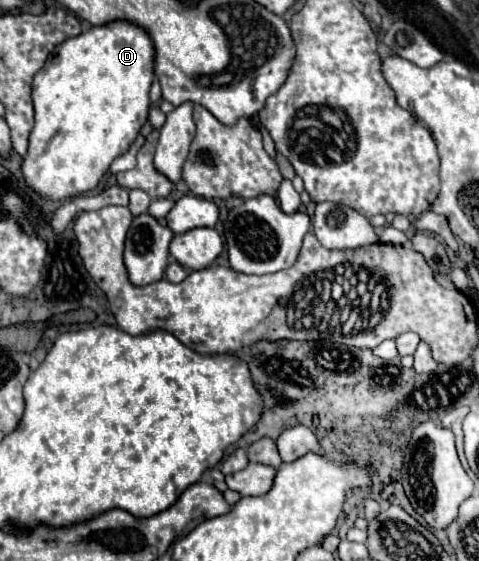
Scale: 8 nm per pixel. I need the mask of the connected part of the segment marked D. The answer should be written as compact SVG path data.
M114 21L114 23L108 23L104 27L92 27L84 33L80 33L78 37L70 37L66 39L60 47L56 47L50 55L48 55L48 61L44 63L46 67L42 67L36 75L34 75L34 81L32 81L32 101L34 101L34 127L30 131L30 145L28 145L28 153L24 155L24 161L22 161L22 175L24 175L24 181L28 187L32 187L34 193L38 193L42 199L48 199L48 201L58 201L58 199L68 199L68 197L74 197L74 195L82 195L82 193L88 193L92 191L100 179L104 177L104 173L110 169L110 163L118 157L118 155L124 155L130 145L134 143L134 139L138 137L140 133L140 127L144 125L144 121L148 119L148 107L150 107L150 97L148 97L148 91L150 91L150 85L152 85L152 79L154 79L154 69L152 69L152 61L154 61L154 49L152 49L152 41L148 37L148 33L144 29L140 29L138 25L132 25L132 23L126 23L126 21Z

